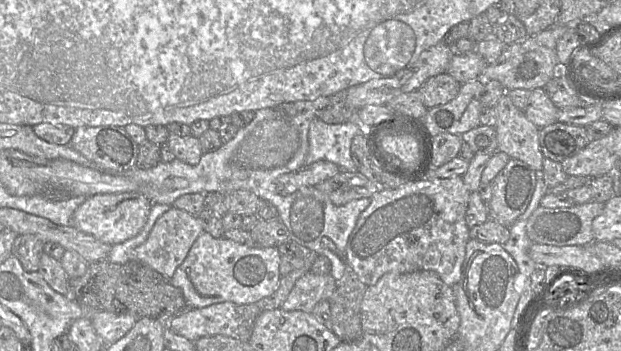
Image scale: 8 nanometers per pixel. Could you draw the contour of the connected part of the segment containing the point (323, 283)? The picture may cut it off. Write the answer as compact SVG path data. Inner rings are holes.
M308 271L294 284L280 308L285 311L312 313L316 303L329 300L336 289L336 280L330 273L315 274Z

